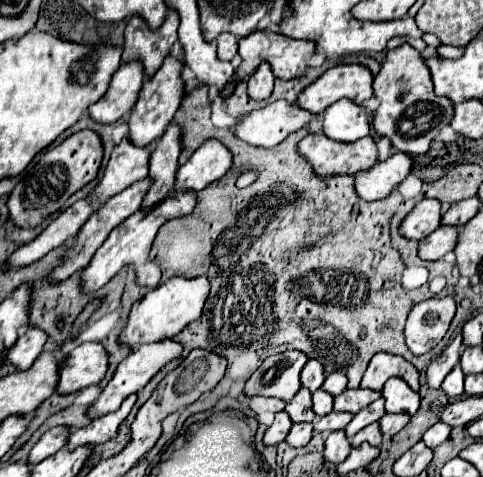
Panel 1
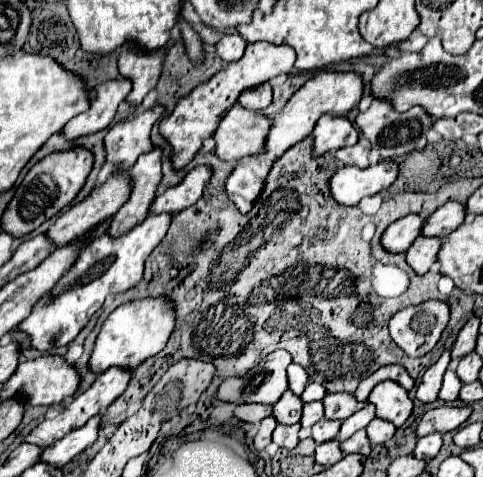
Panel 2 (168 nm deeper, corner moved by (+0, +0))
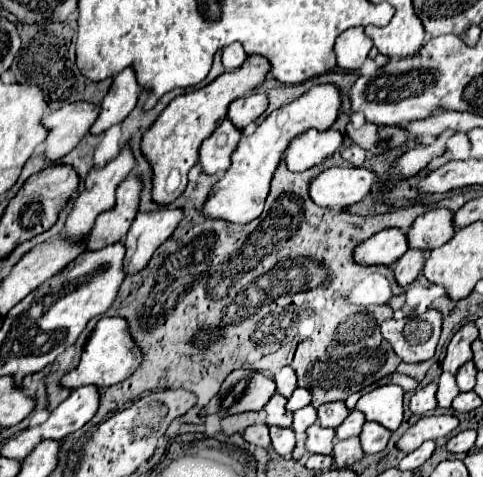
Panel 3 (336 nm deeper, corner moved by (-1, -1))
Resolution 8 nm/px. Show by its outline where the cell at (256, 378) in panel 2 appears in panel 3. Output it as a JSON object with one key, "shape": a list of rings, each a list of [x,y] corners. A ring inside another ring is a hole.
{"shape":[[[238,369],[224,379],[218,395],[200,411],[200,415],[218,413],[220,417],[226,417],[244,411],[260,411],[274,393],[276,383],[268,373]]]}

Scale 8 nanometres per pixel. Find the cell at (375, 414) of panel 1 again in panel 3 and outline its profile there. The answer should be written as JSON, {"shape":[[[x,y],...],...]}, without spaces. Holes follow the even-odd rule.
{"shape":[[[352,411],[344,423],[340,427],[336,427],[336,437],[338,439],[350,439],[350,437],[356,437],[360,435],[360,427],[364,425],[364,415],[360,415],[360,411]]]}

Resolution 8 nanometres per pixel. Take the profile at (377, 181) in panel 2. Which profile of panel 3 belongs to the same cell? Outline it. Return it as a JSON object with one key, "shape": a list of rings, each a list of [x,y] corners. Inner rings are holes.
{"shape":[[[332,167],[310,183],[310,197],[320,207],[346,209],[362,201],[376,181],[376,173],[366,167]]]}

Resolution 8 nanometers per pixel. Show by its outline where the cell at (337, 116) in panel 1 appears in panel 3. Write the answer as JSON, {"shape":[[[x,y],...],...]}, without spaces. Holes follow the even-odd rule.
{"shape":[[[310,129],[298,135],[290,143],[290,147],[284,153],[284,159],[290,171],[306,171],[310,167],[328,161],[336,151],[344,147],[342,143],[344,143],[344,133],[336,129],[328,129],[328,131]]]}

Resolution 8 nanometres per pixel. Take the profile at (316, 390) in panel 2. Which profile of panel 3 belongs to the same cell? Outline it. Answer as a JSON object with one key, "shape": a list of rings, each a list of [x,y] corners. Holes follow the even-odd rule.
{"shape":[[[298,387],[298,389],[292,393],[292,397],[288,399],[286,409],[288,409],[288,411],[296,411],[296,409],[308,405],[308,403],[312,403],[312,393],[310,393],[308,389],[304,389],[304,387]]]}

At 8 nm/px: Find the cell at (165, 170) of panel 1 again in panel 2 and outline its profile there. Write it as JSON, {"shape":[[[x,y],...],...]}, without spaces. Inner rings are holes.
{"shape":[[[153,148],[149,154],[143,154],[129,170],[131,194],[129,200],[117,210],[107,228],[111,238],[117,238],[133,230],[139,222],[147,218],[147,210],[155,198],[155,190],[161,182],[161,150]]]}

